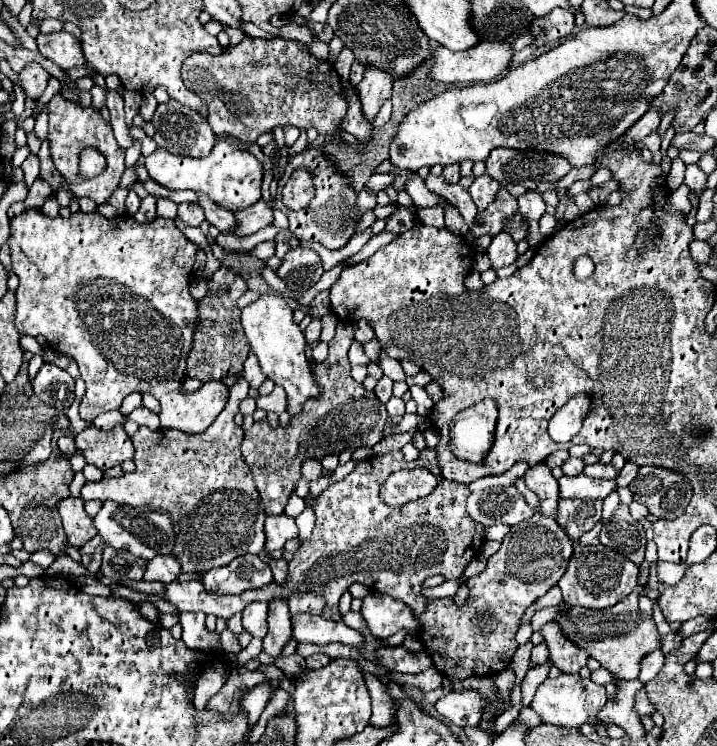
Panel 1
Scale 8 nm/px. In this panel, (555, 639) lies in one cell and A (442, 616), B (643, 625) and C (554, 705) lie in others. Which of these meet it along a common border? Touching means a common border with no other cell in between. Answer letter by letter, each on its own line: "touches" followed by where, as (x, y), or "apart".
A: apart
B: touches (568, 638)
C: touches (570, 674)

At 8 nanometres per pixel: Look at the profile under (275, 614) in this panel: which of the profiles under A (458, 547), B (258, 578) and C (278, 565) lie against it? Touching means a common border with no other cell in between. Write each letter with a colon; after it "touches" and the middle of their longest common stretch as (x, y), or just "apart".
A: touches (277, 598)
B: apart
C: apart

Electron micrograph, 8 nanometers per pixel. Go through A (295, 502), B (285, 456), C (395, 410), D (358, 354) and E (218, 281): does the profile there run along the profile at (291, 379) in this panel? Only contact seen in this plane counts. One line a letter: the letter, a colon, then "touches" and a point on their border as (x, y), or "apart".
A: apart
B: touches (310, 397)
C: apart
D: apart
E: touches (244, 331)

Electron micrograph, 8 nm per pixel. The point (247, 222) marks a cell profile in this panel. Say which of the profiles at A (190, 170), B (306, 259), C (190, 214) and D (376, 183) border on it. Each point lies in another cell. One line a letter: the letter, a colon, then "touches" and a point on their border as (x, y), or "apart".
A: touches (248, 207)
B: apart
C: apart
D: apart

